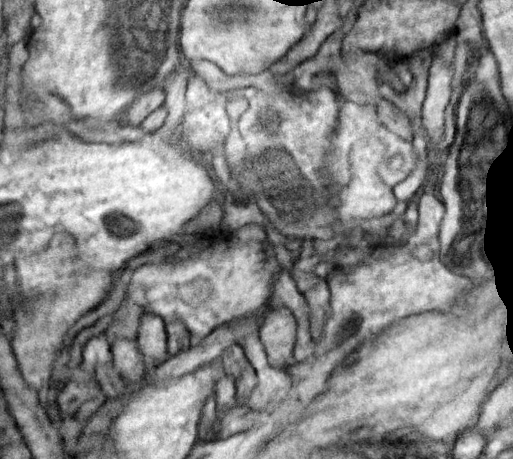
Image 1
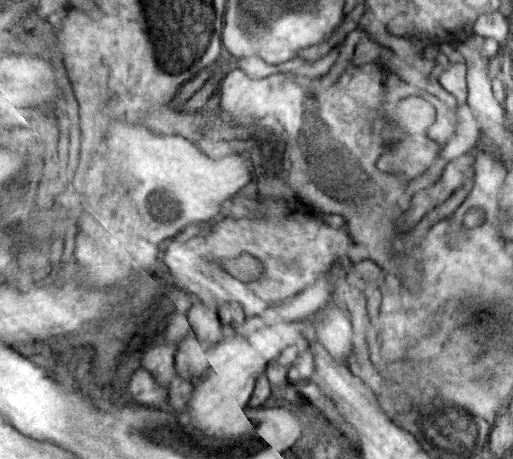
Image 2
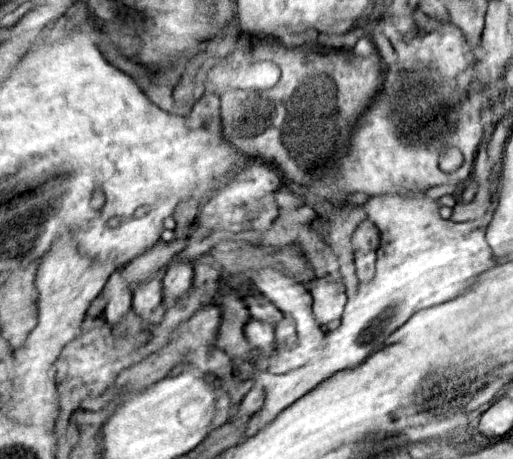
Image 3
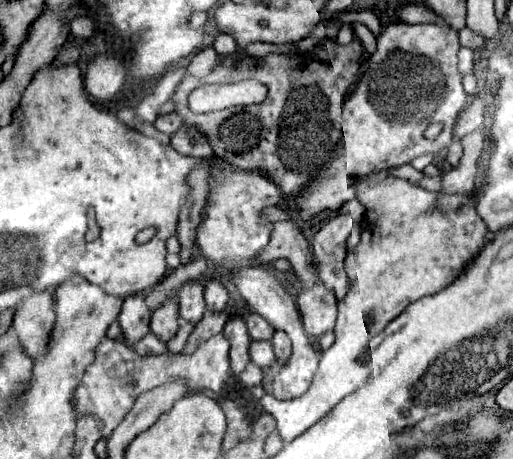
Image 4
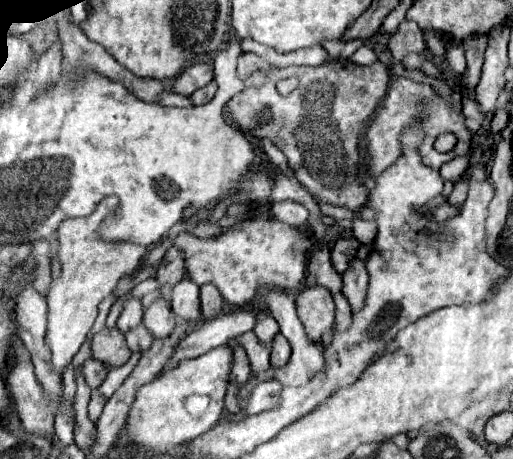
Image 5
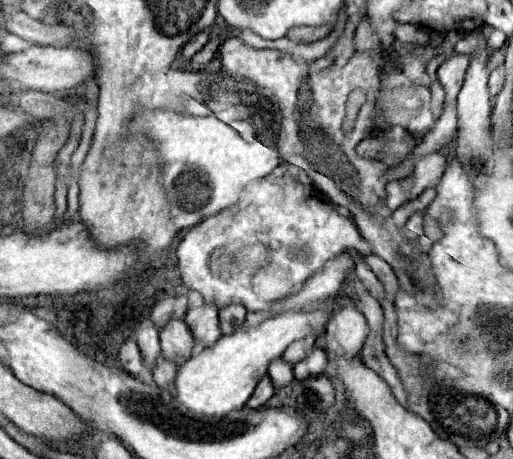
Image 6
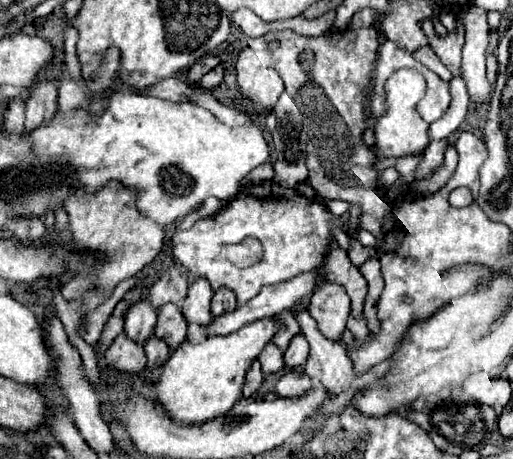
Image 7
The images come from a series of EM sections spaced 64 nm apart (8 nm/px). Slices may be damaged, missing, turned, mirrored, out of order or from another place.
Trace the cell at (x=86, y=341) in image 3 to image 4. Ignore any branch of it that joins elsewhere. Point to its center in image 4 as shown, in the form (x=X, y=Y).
(x=110, y=387)

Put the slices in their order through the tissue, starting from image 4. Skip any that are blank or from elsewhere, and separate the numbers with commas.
4, 3, 5, 1, 7, 2, 6

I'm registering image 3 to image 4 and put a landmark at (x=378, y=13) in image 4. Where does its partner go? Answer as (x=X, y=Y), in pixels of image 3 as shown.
(x=397, y=21)

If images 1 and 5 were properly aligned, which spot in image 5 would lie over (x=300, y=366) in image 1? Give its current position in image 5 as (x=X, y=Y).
(x=340, y=351)

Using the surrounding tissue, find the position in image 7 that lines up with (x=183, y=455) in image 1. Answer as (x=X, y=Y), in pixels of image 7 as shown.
(x=225, y=414)

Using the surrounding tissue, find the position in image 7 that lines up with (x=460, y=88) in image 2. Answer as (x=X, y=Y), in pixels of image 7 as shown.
(x=454, y=62)

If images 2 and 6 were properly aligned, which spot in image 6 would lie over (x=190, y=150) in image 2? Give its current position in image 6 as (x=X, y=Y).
(x=223, y=131)

